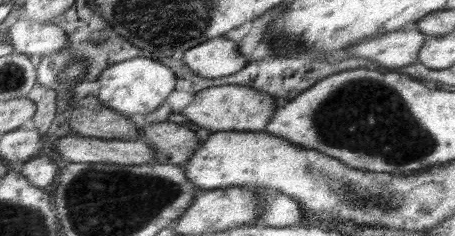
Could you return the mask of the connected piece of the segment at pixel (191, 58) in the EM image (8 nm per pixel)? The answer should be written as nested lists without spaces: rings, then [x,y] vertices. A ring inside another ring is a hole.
[[[221,36],[185,51],[183,63],[204,78],[216,78],[237,73],[249,59],[236,50],[233,40]]]

